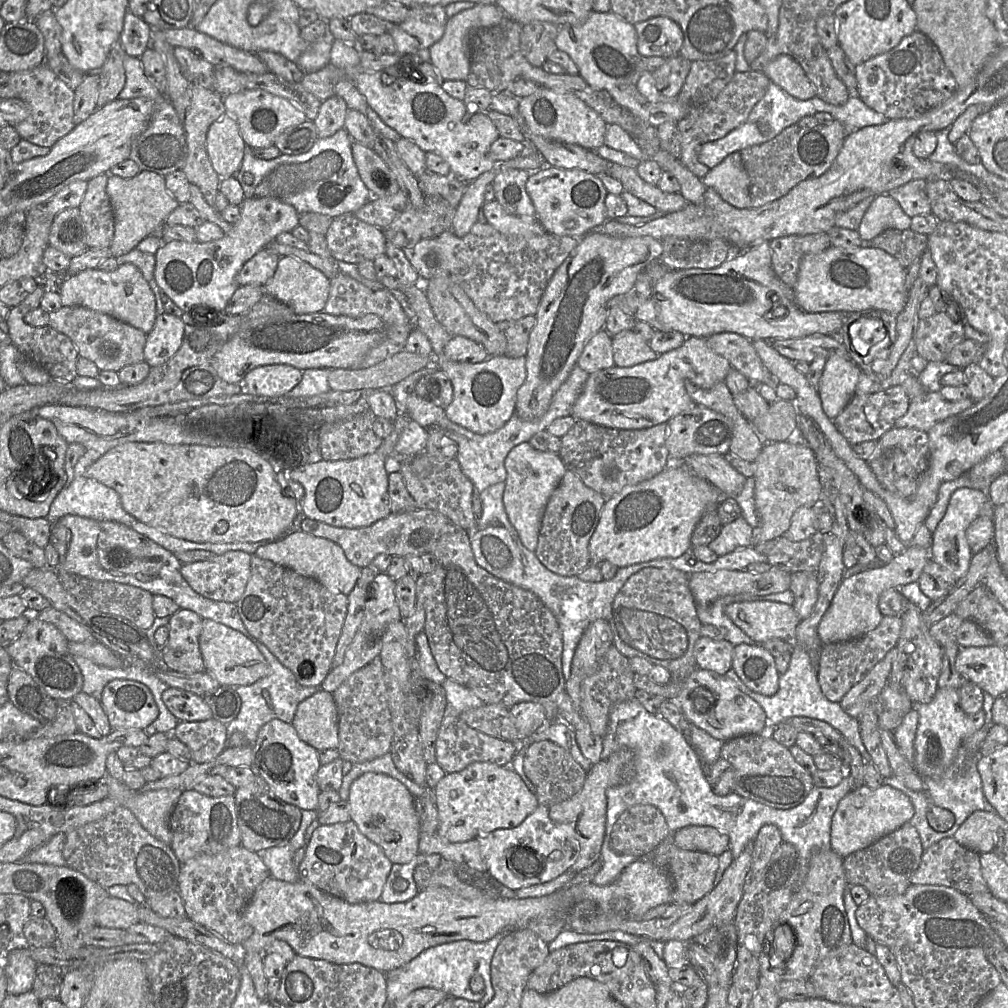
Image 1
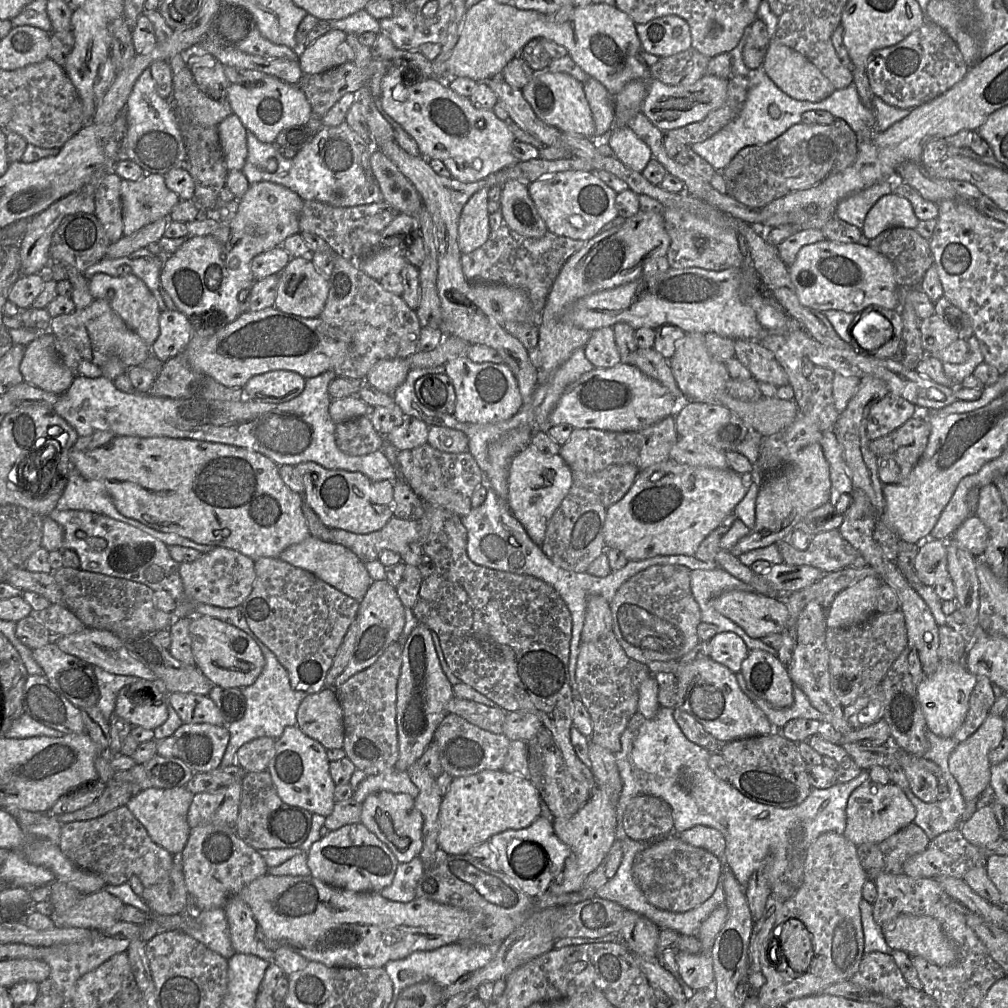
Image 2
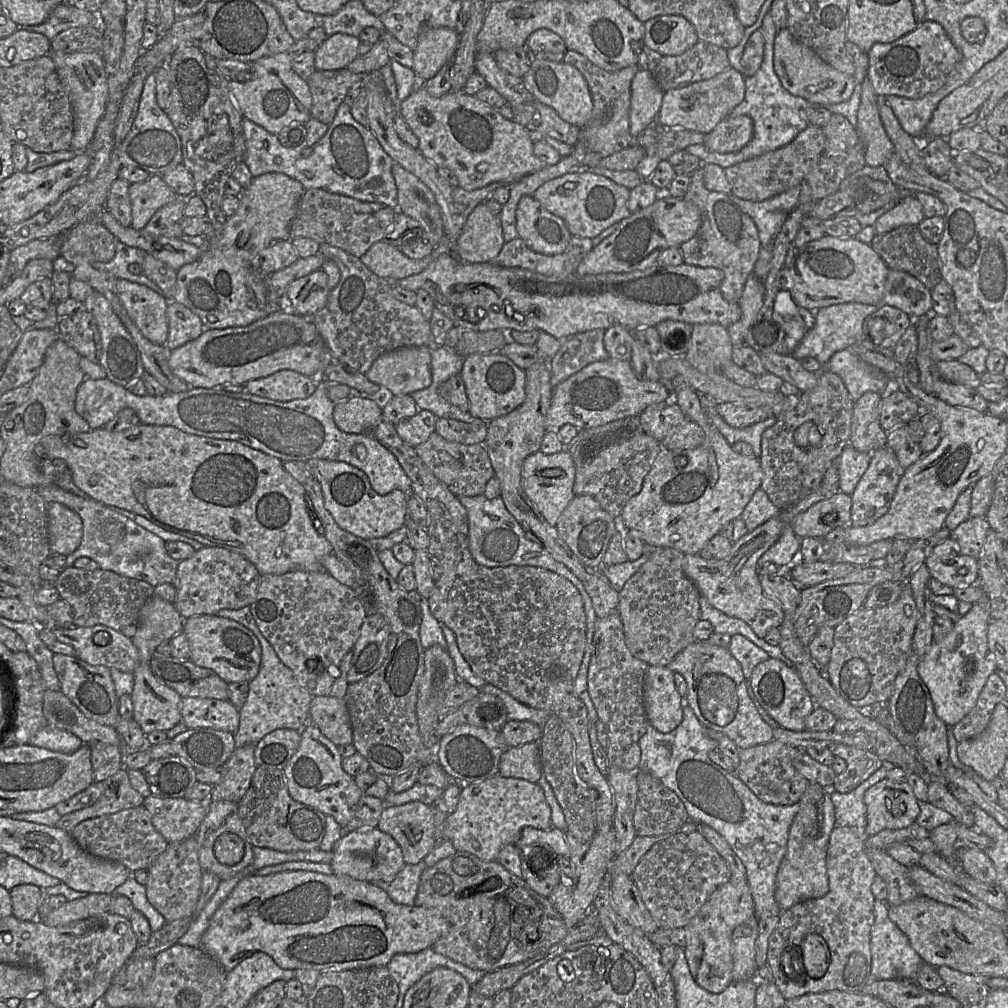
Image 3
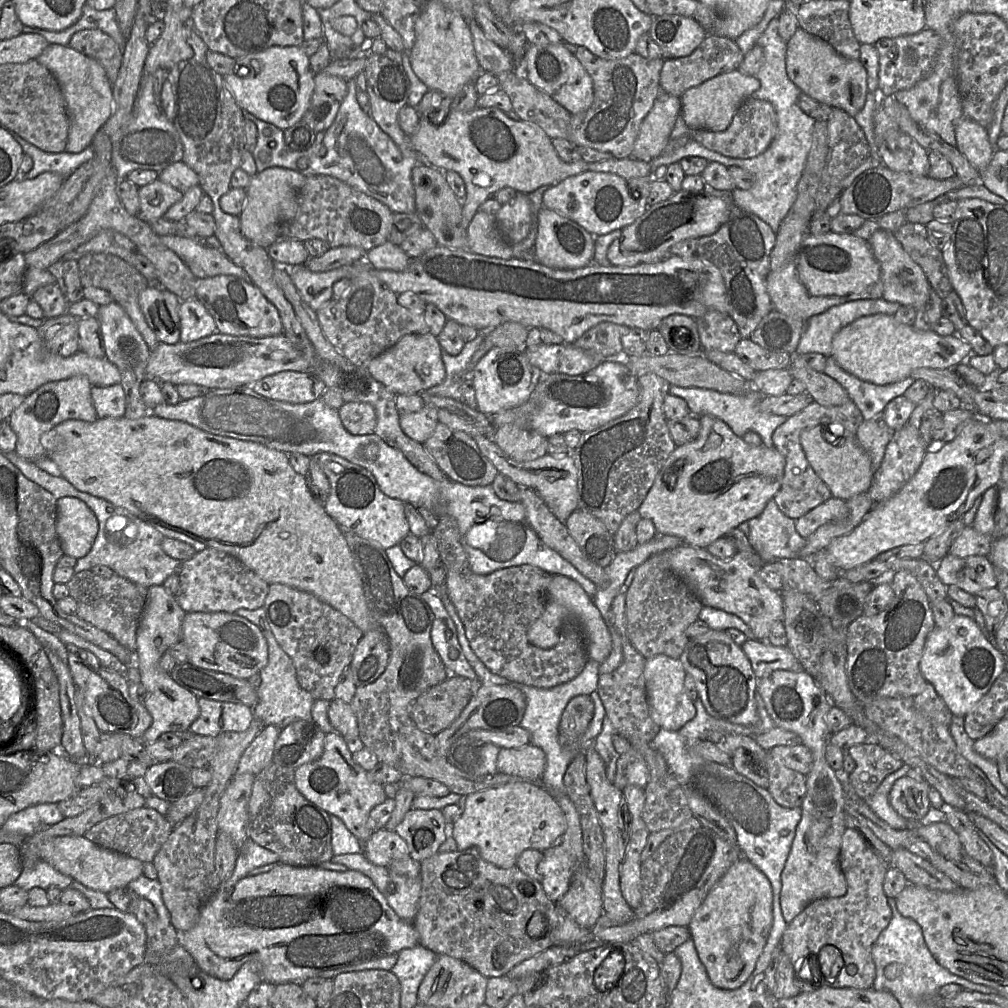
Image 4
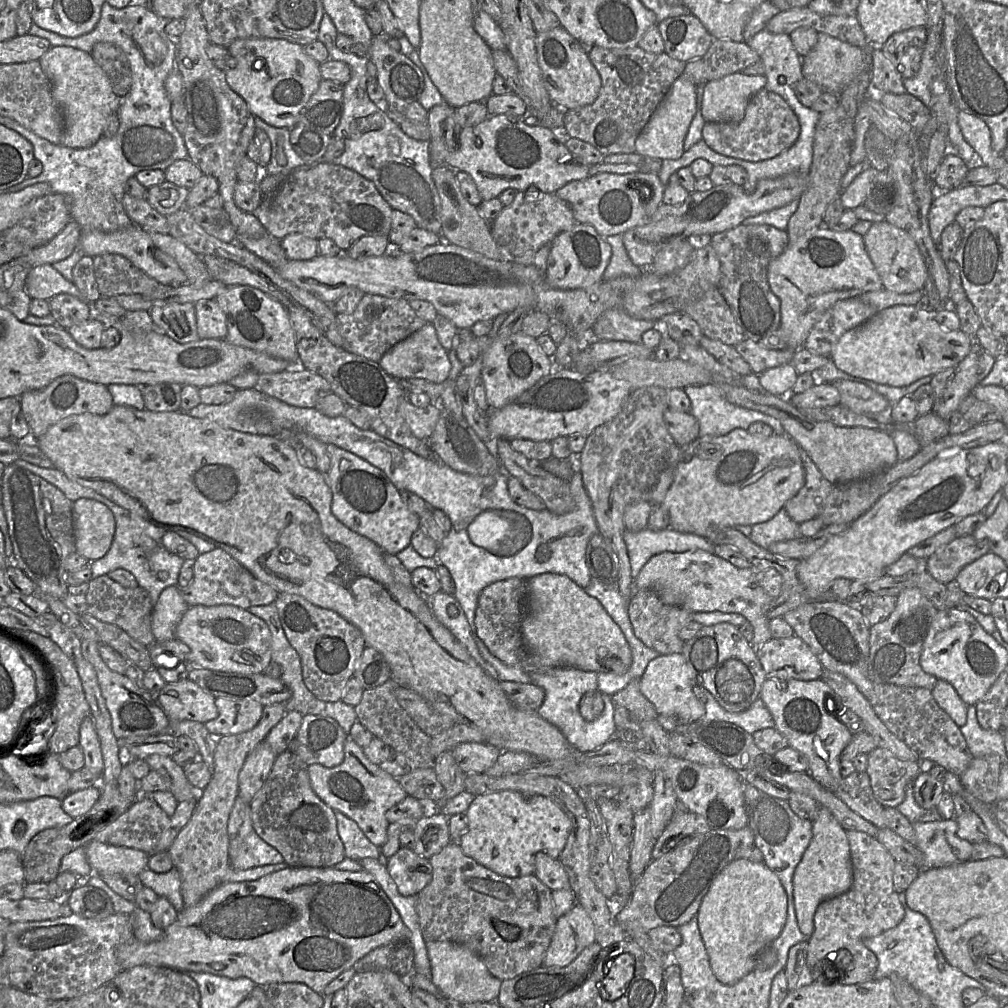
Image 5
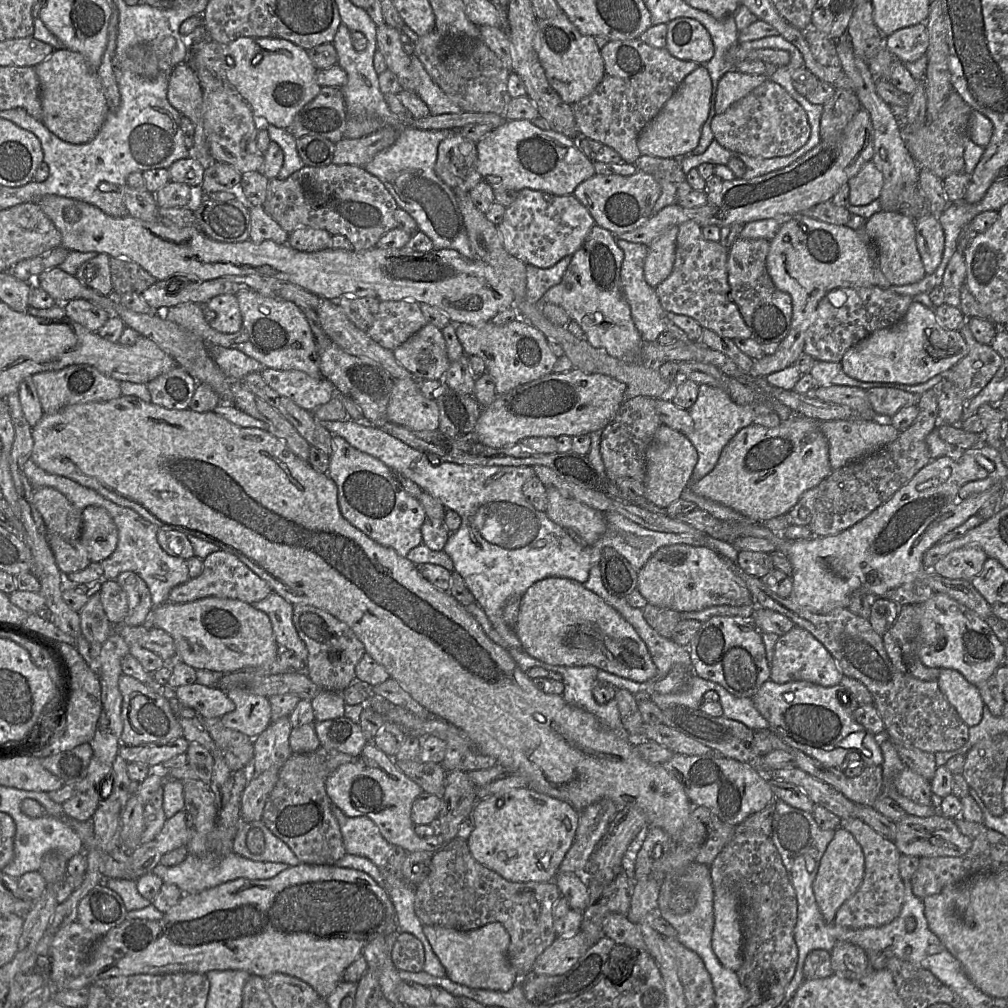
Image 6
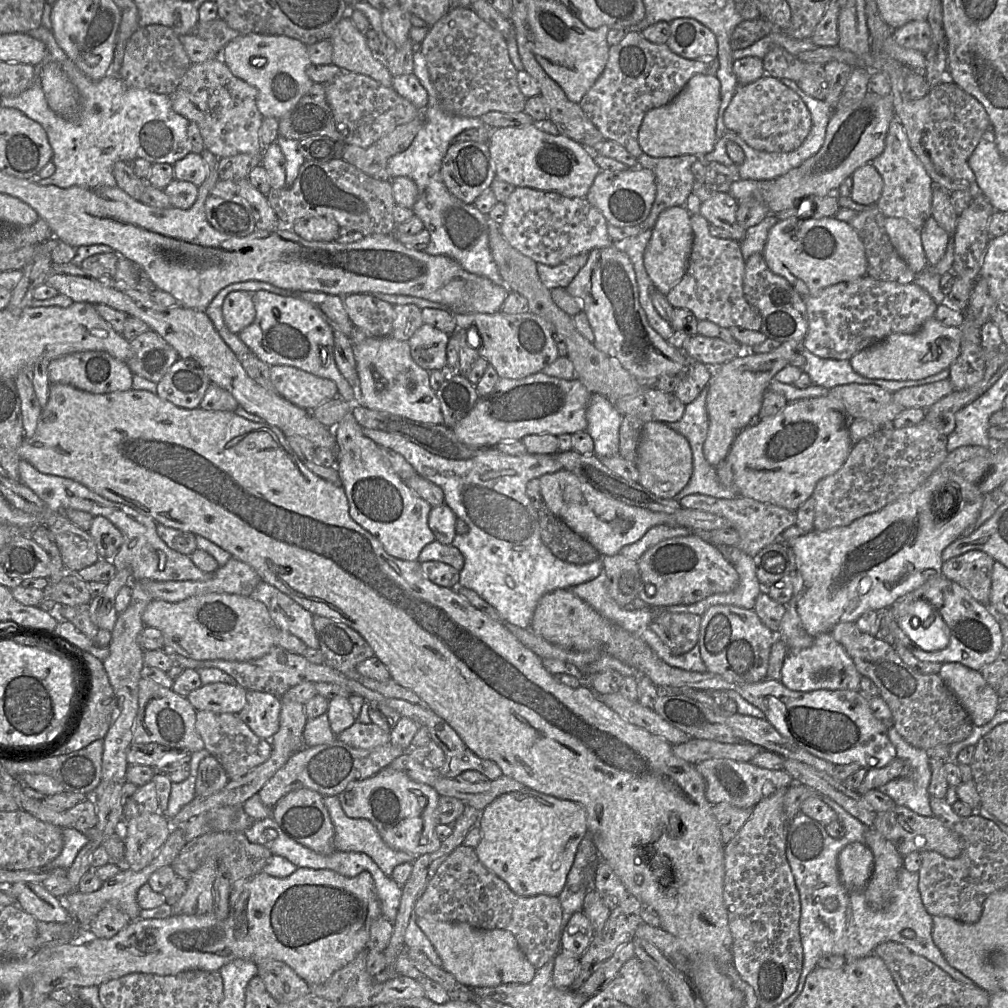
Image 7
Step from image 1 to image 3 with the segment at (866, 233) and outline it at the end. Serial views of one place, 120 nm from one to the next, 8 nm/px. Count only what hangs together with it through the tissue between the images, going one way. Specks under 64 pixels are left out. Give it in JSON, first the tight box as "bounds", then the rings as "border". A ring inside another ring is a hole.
{"bounds":[873,192,925,235],"border":[[[904,192],[894,206],[876,220],[873,228],[876,235],[880,235],[900,226],[919,225],[925,218],[921,203],[913,194]]]}

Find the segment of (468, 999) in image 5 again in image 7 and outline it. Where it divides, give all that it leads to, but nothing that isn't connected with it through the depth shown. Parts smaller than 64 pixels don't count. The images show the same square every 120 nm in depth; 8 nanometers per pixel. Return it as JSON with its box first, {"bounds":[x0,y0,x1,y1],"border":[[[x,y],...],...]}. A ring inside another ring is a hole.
{"bounds":[416,919,537,987],"border":[[[416,919],[442,960],[442,968],[460,983],[473,987],[495,987],[502,984],[527,984],[537,969],[520,950],[514,935],[504,929],[479,929],[462,922]]]}

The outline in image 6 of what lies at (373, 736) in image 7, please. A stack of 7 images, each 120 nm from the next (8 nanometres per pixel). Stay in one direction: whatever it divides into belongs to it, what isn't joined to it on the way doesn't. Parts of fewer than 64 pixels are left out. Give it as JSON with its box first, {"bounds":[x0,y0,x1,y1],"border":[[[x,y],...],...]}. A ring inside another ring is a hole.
{"bounds":[314,717,369,757],"border":[[[346,717],[314,721],[320,747],[358,757],[369,741],[360,726]]]}

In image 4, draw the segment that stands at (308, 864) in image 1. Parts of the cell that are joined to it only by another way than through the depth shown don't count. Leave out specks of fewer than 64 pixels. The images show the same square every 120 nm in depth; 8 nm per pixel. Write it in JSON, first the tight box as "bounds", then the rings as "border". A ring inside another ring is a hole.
{"bounds":[362,829,409,867],"border":[[[379,829],[363,842],[362,854],[373,864],[388,867],[393,861],[409,856],[407,843],[395,831]]]}

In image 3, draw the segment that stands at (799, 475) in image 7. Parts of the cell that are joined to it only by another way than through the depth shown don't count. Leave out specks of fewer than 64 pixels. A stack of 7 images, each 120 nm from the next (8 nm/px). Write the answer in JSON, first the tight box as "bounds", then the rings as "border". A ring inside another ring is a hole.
{"bounds":[618,384,762,554],"border":[[[681,384],[670,392],[670,399],[677,403],[687,420],[696,422],[704,431],[705,439],[701,445],[688,450],[670,451],[663,448],[643,481],[641,491],[626,503],[618,523],[628,531],[635,532],[651,548],[672,548],[683,554],[699,554],[708,542],[719,533],[727,523],[739,519],[754,493],[761,487],[762,469],[760,459],[743,456],[734,451],[725,437],[713,425],[703,405],[703,397],[688,384]],[[679,457],[687,458],[684,467],[677,466]]]}

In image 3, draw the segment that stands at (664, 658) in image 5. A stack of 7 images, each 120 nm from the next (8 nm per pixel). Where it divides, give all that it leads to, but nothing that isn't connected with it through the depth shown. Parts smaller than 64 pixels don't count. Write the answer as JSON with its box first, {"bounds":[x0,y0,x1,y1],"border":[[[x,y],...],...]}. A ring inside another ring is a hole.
{"bounds":[644,666,683,733],"border":[[[649,666],[644,682],[644,706],[650,724],[661,733],[676,729],[683,720],[682,697],[676,689],[674,672],[667,666]]]}

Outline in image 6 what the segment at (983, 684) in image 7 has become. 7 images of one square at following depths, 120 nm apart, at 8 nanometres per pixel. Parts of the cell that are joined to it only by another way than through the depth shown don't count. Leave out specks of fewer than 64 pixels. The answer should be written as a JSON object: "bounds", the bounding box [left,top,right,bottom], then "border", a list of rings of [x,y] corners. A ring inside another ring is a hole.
{"bounds":[938,668,985,727],"border":[[[940,668],[938,686],[967,726],[972,727],[981,721],[985,704],[976,685],[957,670]]]}

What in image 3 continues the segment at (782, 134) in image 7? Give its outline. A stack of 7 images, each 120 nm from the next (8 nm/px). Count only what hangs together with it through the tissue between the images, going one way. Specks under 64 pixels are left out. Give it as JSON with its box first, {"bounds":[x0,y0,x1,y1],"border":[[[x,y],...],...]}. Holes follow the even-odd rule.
{"bounds":[703,115,753,153],"border":[[[728,115],[705,135],[703,144],[711,152],[733,153],[742,150],[752,137],[753,121],[750,117]]]}

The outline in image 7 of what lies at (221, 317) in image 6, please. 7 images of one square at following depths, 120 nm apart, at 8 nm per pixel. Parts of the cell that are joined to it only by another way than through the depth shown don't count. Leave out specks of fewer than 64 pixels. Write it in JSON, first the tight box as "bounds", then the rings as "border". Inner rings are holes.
{"bounds":[222,291,256,334],"border":[[[234,291],[227,295],[222,304],[222,314],[227,329],[238,334],[255,319],[256,310],[252,293]]]}

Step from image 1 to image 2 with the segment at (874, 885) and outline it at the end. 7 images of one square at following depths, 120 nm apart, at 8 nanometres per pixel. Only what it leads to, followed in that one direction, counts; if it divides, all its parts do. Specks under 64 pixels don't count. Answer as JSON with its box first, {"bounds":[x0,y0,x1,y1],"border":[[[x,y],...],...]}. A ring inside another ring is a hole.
{"bounds":[857,823,930,880],"border":[[[912,823],[882,842],[859,845],[857,854],[868,878],[874,880],[882,873],[904,873],[905,861],[924,851],[930,841],[923,829]]]}

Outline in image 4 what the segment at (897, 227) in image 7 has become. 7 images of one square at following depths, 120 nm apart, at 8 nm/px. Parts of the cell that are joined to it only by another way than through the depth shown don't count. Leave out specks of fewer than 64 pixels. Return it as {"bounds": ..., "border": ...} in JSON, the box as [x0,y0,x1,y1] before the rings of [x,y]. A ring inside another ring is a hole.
{"bounds":[867,229,930,308],"border":[[[879,229],[871,235],[867,242],[880,267],[882,298],[888,302],[899,303],[901,306],[919,308],[926,305],[930,293],[927,277],[923,269],[903,249],[893,233]]]}

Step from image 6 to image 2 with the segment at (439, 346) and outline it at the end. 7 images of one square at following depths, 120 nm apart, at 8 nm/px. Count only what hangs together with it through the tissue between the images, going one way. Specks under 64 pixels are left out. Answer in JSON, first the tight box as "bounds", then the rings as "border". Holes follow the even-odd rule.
{"bounds":[365,358,411,394],"border":[[[407,358],[382,359],[365,375],[365,381],[384,393],[393,394],[411,369]]]}

